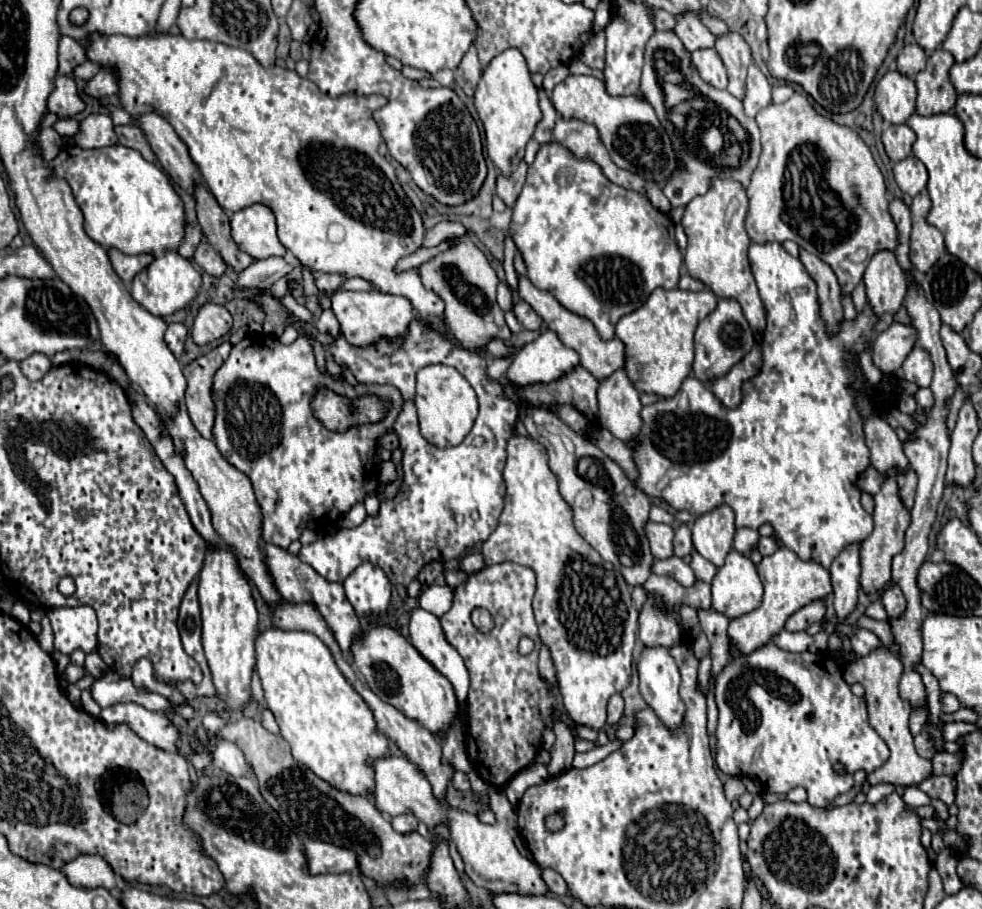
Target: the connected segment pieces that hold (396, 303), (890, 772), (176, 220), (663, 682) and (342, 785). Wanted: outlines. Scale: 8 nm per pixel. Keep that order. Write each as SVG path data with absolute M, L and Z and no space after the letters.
M334 291L332 311L340 323L340 333L350 345L368 345L376 337L402 337L408 331L408 321L412 321L412 305L406 297L380 293L380 291Z
M876 649L876 653L870 653L868 657L860 657L854 663L846 665L844 671L844 681L848 685L862 683L866 689L866 703L868 703L868 715L870 715L870 725L872 729L884 739L884 743L890 749L890 759L876 769L876 773L868 775L870 785L878 785L882 781L906 781L910 785L920 785L932 775L932 767L928 759L922 759L914 745L912 745L912 735L908 729L908 717L910 709L904 705L904 699L898 693L898 681L900 681L900 661L894 657L888 649Z
M66 145L48 161L48 167L54 177L70 185L76 205L84 213L86 235L104 249L116 247L126 255L178 249L186 225L184 205L168 177L136 149L124 145L100 149Z
M642 647L636 667L638 667L638 677L640 677L640 693L644 701L656 711L656 715L670 729L676 729L684 717L684 703L680 701L680 695L678 695L680 671L676 667L676 661L668 653L668 647Z
M272 627L256 635L256 669L262 681L266 707L292 747L292 757L340 791L364 795L374 789L374 771L368 759L384 757L388 737L380 733L364 699L344 679L330 649L308 631Z

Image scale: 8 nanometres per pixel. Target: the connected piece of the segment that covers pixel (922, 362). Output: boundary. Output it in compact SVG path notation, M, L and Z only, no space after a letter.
M914 347L904 365L902 365L902 377L906 381L912 381L916 383L918 387L928 387L930 381L932 381L932 359L930 359L930 353L922 347Z

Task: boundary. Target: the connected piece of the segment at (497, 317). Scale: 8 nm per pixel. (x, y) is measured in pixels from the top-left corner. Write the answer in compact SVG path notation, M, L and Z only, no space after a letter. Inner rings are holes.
M468 233L460 237L450 237L446 241L454 245L418 267L422 285L434 291L444 301L442 323L446 325L446 329L452 331L456 341L472 353L482 353L484 347L494 339L510 341L512 333L504 321L504 311L496 303L498 277L490 267L488 259L472 243Z

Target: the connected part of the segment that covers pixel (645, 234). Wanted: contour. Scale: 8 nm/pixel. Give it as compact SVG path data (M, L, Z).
M556 141L540 145L534 163L528 167L526 183L524 183L524 187L522 187L522 191L520 191L514 207L512 207L512 221L510 221L510 231L508 231L508 233L510 233L510 237L512 237L514 245L516 245L516 251L522 255L522 259L524 259L524 263L526 263L526 269L528 269L526 275L528 275L528 279L530 279L538 289L552 293L552 295L558 299L558 303L560 303L562 307L566 307L568 311L572 311L572 313L576 313L576 315L586 317L588 321L592 321L592 325L596 327L596 331L598 331L598 335L600 335L602 339L612 339L612 337L614 337L614 325L618 323L618 319L624 317L624 315L628 315L628 313L632 313L632 311L636 311L638 307L642 307L644 301L648 299L648 295L650 295L656 287L674 289L674 287L678 285L682 255L680 255L678 245L676 245L676 241L674 241L674 225L672 225L672 221L670 221L666 215L662 215L658 209L654 209L652 203L650 203L644 195L640 195L640 193L636 193L636 191L628 191L628 189L624 189L624 187L620 187L620 185L614 185L614 183L602 173L600 165L596 165L592 159L576 159L570 149L562 147L562 145L556 143Z

